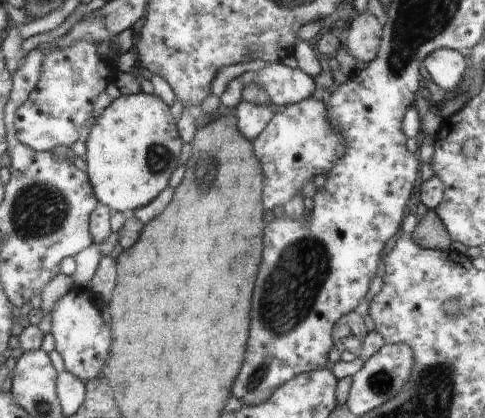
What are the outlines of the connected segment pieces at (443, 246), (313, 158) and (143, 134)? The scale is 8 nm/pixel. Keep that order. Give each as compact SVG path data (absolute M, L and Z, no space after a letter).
M428 210L424 219L416 225L411 236L428 249L447 251L452 243L446 227L434 210Z
M310 96L310 98L306 100L300 101L299 103L290 104L281 109L276 109L274 116L272 116L272 120L268 122L266 128L262 130L262 132L257 136L257 138L254 138L252 144L253 151L256 153L258 160L261 162L261 166L265 174L264 188L266 188L266 192L262 192L262 200L266 200L266 208L268 208L268 210L272 210L272 208L276 206L285 207L286 204L292 203L294 199L302 198L303 188L309 182L312 182L315 176L321 174L326 176L328 172L333 170L334 164L340 164L342 162L342 159L345 158L345 152L347 147L345 137L342 136L340 132L338 132L337 126L331 123L330 121L329 108L325 104L324 100L315 100L312 96Z
M142 91L124 95L114 100L96 119L87 135L87 172L93 181L100 202L110 206L114 212L127 213L152 204L168 186L182 162L184 138L178 128L178 119L171 106L156 94Z

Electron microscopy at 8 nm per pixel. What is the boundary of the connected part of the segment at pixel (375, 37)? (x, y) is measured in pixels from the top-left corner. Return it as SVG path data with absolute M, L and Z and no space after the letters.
M371 12L359 13L350 24L349 30L345 32L345 48L348 52L362 62L370 62L380 54L382 26L374 18Z

